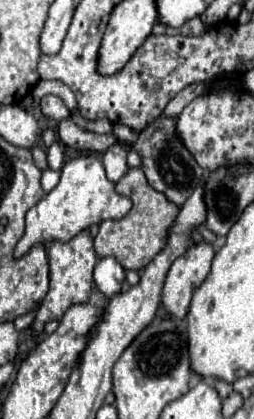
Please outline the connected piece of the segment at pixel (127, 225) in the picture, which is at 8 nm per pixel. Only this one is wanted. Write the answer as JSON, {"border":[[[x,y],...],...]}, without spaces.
{"border":[[[129,169],[127,175],[121,181],[117,181],[115,191],[125,197],[129,197],[129,191],[131,191],[133,207],[123,219],[103,221],[99,225],[99,233],[95,237],[95,253],[99,259],[115,257],[125,269],[141,271],[153,259],[153,255],[157,255],[165,247],[167,229],[177,217],[179,207],[169,203],[159,191],[153,191],[153,187],[149,187],[145,173],[141,169]]]}

